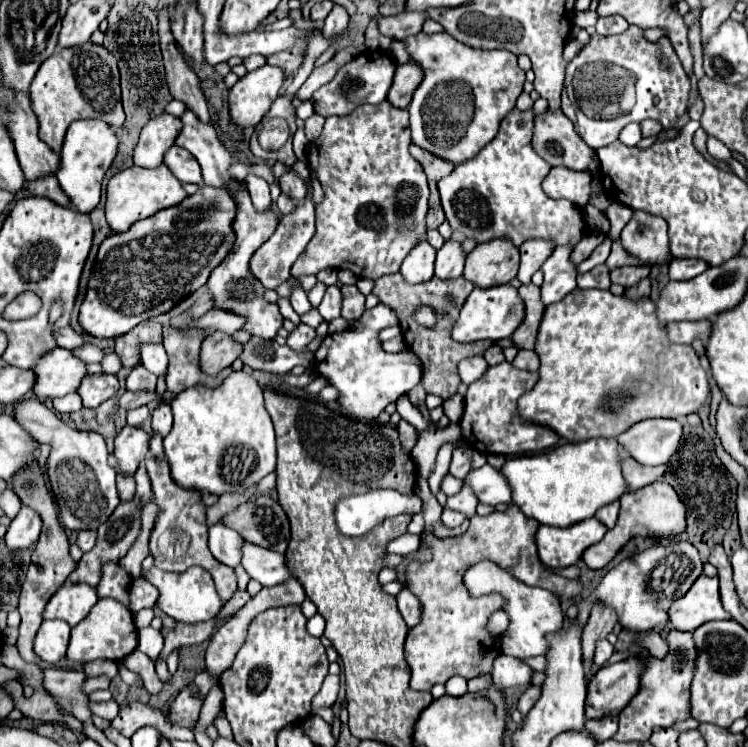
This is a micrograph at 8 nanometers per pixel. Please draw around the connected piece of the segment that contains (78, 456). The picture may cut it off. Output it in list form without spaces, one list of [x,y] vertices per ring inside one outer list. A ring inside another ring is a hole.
[[[38,398],[20,400],[14,406],[14,416],[20,426],[28,428],[34,438],[50,444],[50,456],[46,460],[46,476],[58,504],[58,518],[64,528],[70,530],[96,530],[104,524],[118,506],[116,470],[108,464],[106,442],[98,432],[74,430],[64,424],[54,410],[44,406]]]

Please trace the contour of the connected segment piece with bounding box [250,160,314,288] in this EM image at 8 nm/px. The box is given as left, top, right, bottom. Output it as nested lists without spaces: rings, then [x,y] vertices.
[[[298,160],[292,170],[304,180],[308,194],[294,212],[282,216],[276,232],[270,236],[270,240],[266,244],[262,244],[262,248],[258,248],[256,256],[250,262],[250,268],[254,272],[254,276],[266,286],[266,288],[278,288],[282,282],[286,282],[290,278],[290,268],[296,262],[296,258],[302,254],[302,250],[306,248],[306,244],[310,242],[310,238],[314,236],[314,202],[312,202],[312,188],[310,188],[310,168],[304,160]]]

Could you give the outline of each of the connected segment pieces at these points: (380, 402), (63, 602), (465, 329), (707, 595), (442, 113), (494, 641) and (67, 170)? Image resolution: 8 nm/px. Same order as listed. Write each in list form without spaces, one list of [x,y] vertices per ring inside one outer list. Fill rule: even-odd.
[[[380,303],[365,311],[359,322],[359,328],[336,332],[324,338],[324,342],[316,350],[314,368],[320,376],[326,378],[330,386],[340,392],[336,402],[342,406],[346,416],[352,416],[360,422],[372,422],[388,404],[396,402],[402,394],[408,394],[420,382],[422,368],[418,364],[418,358],[408,347],[398,354],[382,350],[378,332],[399,324],[397,316],[394,316],[388,306]]]
[[[66,580],[56,594],[48,600],[44,618],[60,618],[66,620],[70,626],[76,626],[82,622],[92,606],[98,602],[98,592],[90,584],[74,584]]]
[[[510,284],[494,286],[494,288],[474,288],[466,298],[460,316],[452,328],[452,338],[456,342],[476,342],[476,340],[502,340],[508,338],[514,328],[522,322],[522,300],[518,298],[518,290]]]
[[[700,574],[690,592],[678,600],[674,600],[674,608],[670,608],[670,622],[674,622],[676,630],[694,632],[698,626],[712,620],[730,620],[732,616],[722,608],[718,576]]]
[[[416,34],[404,40],[410,56],[414,62],[418,62],[424,68],[424,82],[416,88],[414,98],[408,106],[410,112],[410,130],[412,130],[412,142],[430,154],[456,164],[462,164],[470,158],[474,158],[498,132],[498,126],[502,118],[514,108],[516,98],[522,92],[522,84],[526,80],[524,70],[518,66],[516,56],[508,50],[478,50],[470,48],[458,40],[454,40],[450,34]]]
[[[510,504],[504,512],[472,516],[470,528],[462,536],[430,540],[434,560],[430,564],[414,564],[408,572],[406,584],[406,588],[422,600],[424,608],[420,624],[410,628],[406,640],[406,662],[412,670],[412,690],[430,690],[434,684],[444,684],[452,676],[464,676],[470,680],[480,674],[490,674],[490,664],[494,662],[494,656],[500,654],[500,638],[486,632],[486,620],[494,610],[502,608],[504,600],[498,594],[470,598],[462,584],[464,570],[468,566],[488,558],[518,580],[558,594],[562,602],[582,592],[582,584],[578,580],[568,580],[542,568],[534,542],[538,526],[540,524],[534,518],[528,518],[516,504]]]
[[[76,120],[74,124],[70,124],[60,152],[60,168],[56,172],[56,178],[64,194],[70,198],[70,206],[76,208],[78,212],[88,214],[98,206],[102,178],[116,156],[116,148],[118,148],[118,138],[106,122]]]

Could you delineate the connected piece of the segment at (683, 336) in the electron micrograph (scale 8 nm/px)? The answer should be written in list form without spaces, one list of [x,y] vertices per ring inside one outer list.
[[[670,322],[666,324],[666,334],[672,344],[692,344],[694,338],[704,338],[710,334],[710,322]]]

